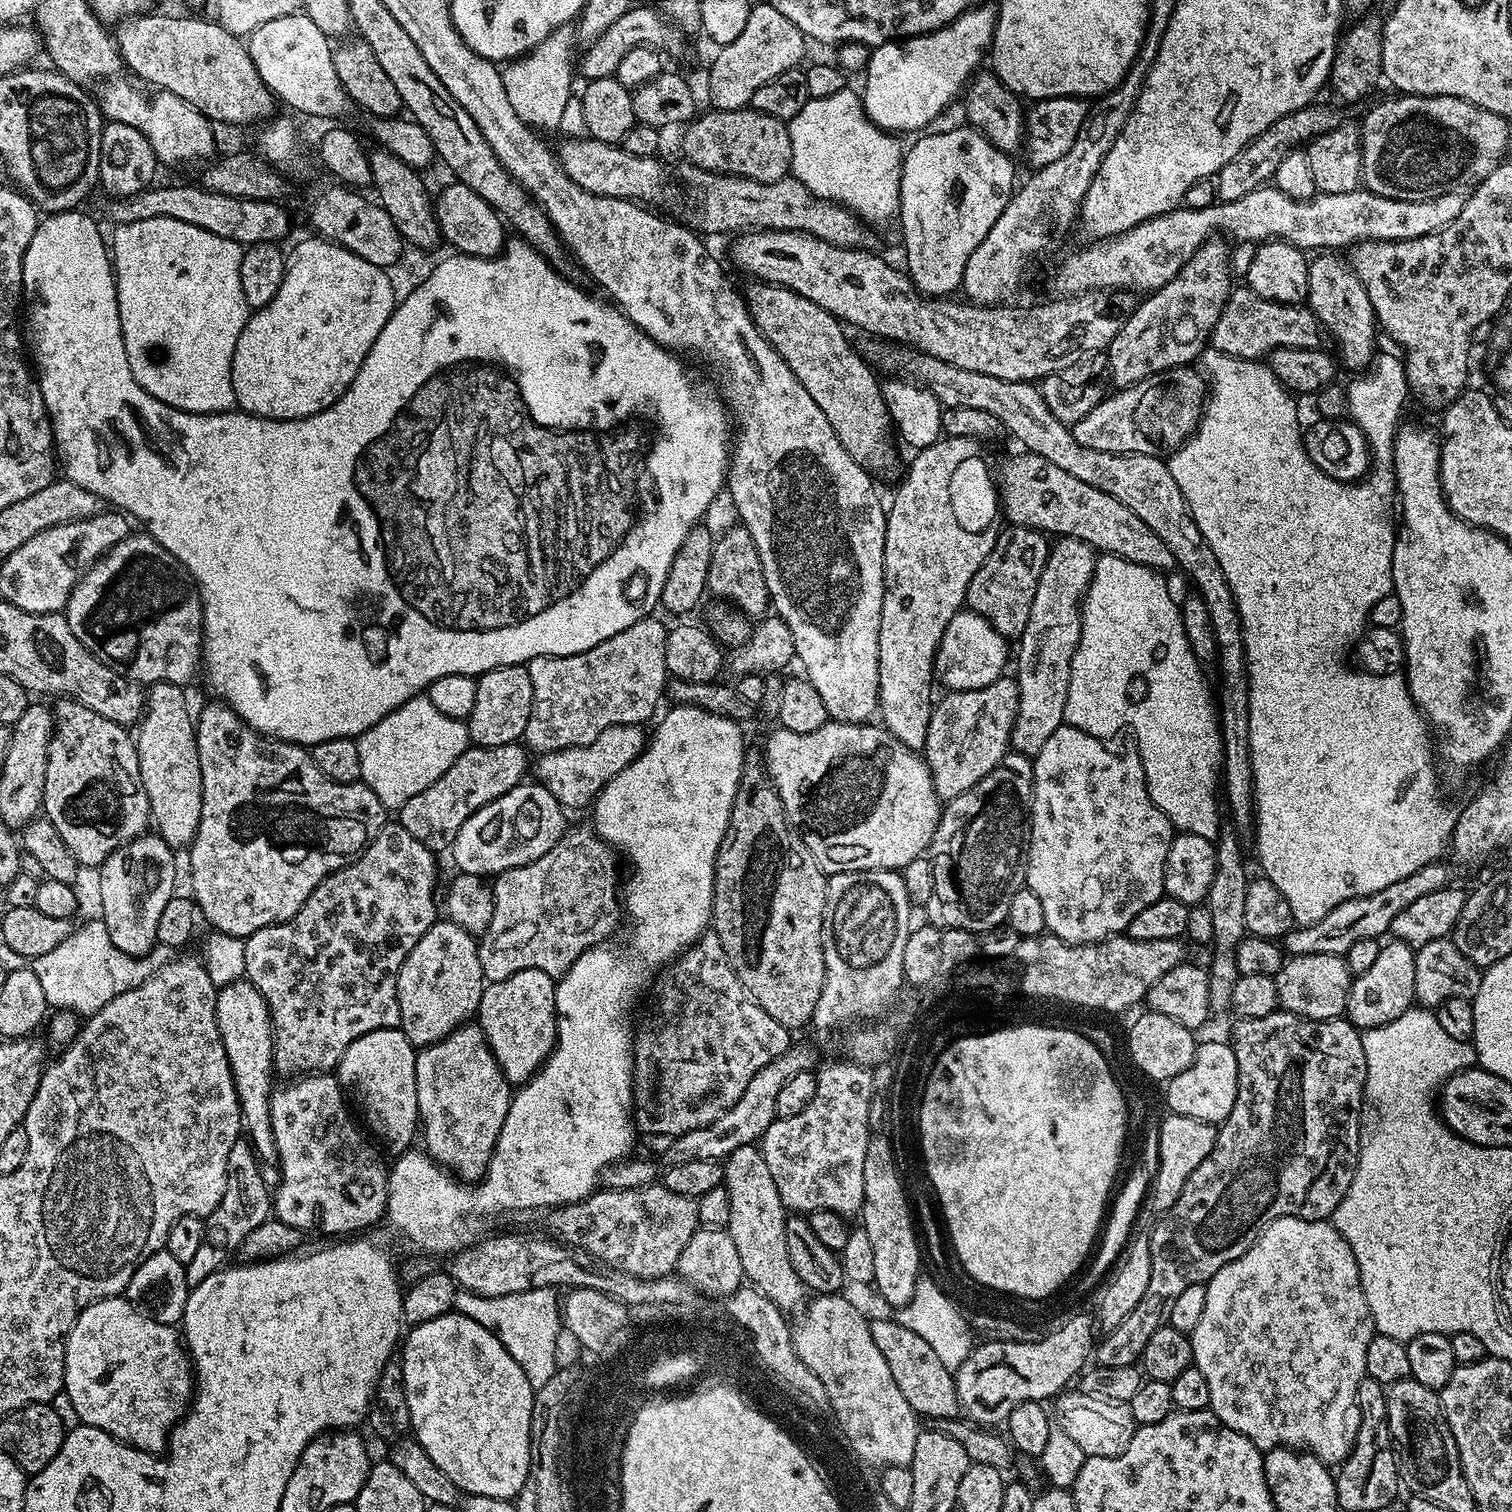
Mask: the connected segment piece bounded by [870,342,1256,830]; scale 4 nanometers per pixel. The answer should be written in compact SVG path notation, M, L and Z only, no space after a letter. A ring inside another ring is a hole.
M876 342L872 348L870 360L877 369L882 368L886 372L892 370L898 372L902 368L903 375L919 382L925 388L936 395L941 405L945 409L969 407L971 409L986 410L994 414L1001 420L1003 427L1016 435L1016 440L1027 451L1038 454L1046 458L1046 462L1054 462L1054 466L1066 470L1066 474L1074 474L1078 482L1086 482L1098 490L1108 492L1122 506L1134 510L1166 546L1170 546L1175 567L1184 568L1184 572L1196 583L1195 591L1205 600L1206 608L1209 611L1209 618L1212 620L1213 634L1216 636L1216 651L1218 653L1218 665L1220 664L1220 696L1218 692L1218 719L1220 722L1220 742L1222 745L1222 796L1228 799L1228 808L1232 811L1231 823L1237 829L1251 829L1254 824L1254 813L1256 811L1256 797L1252 794L1252 755L1250 754L1250 714L1248 713L1248 703L1250 694L1248 693L1248 663L1244 660L1244 635L1240 633L1240 615L1234 602L1234 594L1226 582L1226 574L1222 574L1222 566L1218 566L1218 558L1214 558L1214 550L1206 542L1202 530L1194 522L1194 518L1188 509L1186 498L1182 490L1178 490L1178 482L1174 482L1174 474L1170 474L1167 463L1159 455L1148 455L1146 453L1103 453L1102 450L1087 449L1086 446L1079 445L1074 440L1071 427L1063 424L1046 406L1043 391L1035 383L1023 380L1003 380L994 378L990 374L982 374L974 370L962 370L950 362L942 362L933 356L927 356L924 352L909 350L900 346L897 351L892 350L893 345L888 342Z

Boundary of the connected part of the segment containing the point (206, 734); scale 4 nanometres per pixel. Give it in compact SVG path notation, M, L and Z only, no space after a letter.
M223 702L211 703L206 705L200 714L198 712L194 720L198 760L201 763L202 772L202 810L196 836L186 852L188 853L188 864L192 867L193 893L191 892L191 895L194 897L199 915L203 919L204 916L208 919L209 925L207 927L209 929L246 938L266 926L281 924L290 918L294 918L294 914L298 914L298 910L302 910L306 898L310 898L312 891L327 876L351 864L353 859L367 848L368 842L380 833L380 829L386 823L386 817L384 817L386 809L384 803L378 798L378 794L374 794L374 790L370 790L362 782L339 784L330 778L326 778L326 774L322 774L322 770L318 770L318 766L314 766L311 751L307 747L291 744L285 740L274 740L270 736L263 736L260 732L255 732L250 725L245 724L238 713L229 708L227 704Z

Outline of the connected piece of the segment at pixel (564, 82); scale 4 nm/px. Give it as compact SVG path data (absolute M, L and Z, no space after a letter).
M563 23L555 27L528 55L517 57L501 69L503 86L514 112L537 130L547 132L558 129L566 103L574 96L571 62L573 46L577 42L575 23Z

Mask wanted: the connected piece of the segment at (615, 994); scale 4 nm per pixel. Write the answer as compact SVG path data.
M677 704L669 707L669 712L664 717L659 717L660 725L656 728L656 733L651 733L647 741L644 753L626 770L620 774L614 774L610 782L596 796L591 805L592 812L591 827L600 839L612 845L613 849L621 857L628 856L628 860L633 864L632 873L628 876L628 881L623 881L622 896L626 901L626 916L632 919L632 929L624 936L624 952L615 952L609 946L597 946L586 950L579 958L572 963L570 970L565 976L556 980L556 1047L552 1049L544 1065L536 1071L524 1084L515 1089L510 1110L506 1114L506 1122L502 1122L502 1130L498 1134L498 1142L494 1146L494 1154L488 1163L488 1169L484 1171L483 1180L475 1186L465 1182L441 1168L427 1151L409 1150L399 1153L395 1157L396 1165L391 1165L388 1173L388 1210L386 1213L387 1223L392 1223L392 1228L396 1232L401 1232L414 1247L417 1253L431 1254L433 1257L451 1257L453 1254L465 1251L473 1244L480 1243L493 1231L496 1224L496 1216L503 1212L536 1212L539 1208L551 1210L563 1208L566 1204L576 1204L579 1200L585 1200L597 1191L598 1185L602 1180L602 1173L613 1162L620 1162L629 1155L628 1151L632 1148L632 1132L634 1133L634 1116L630 1111L630 1105L634 1100L634 1024L632 1028L632 1007L636 1004L636 999L640 996L640 991L652 980L652 975L656 972L656 964L668 966L679 957L681 952L696 942L698 937L709 927L712 919L712 895L714 894L714 874L716 873L716 855L720 849L722 838L728 829L730 814L734 806L734 798L738 790L740 775L744 769L744 749L746 739L739 723L725 716L719 716L713 712L707 712L701 708L695 708L689 704Z

